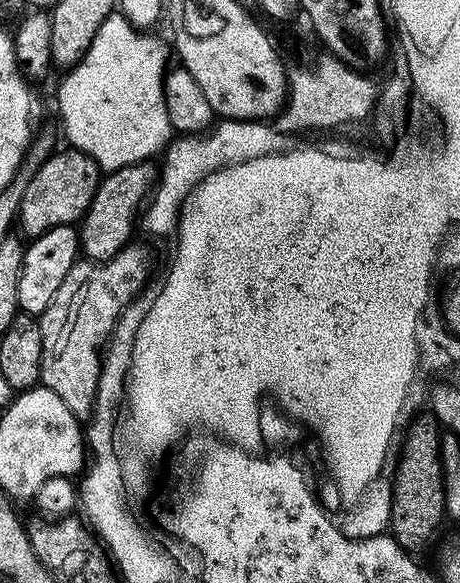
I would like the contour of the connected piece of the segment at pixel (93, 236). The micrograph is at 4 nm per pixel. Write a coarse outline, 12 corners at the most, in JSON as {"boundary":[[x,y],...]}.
{"boundary":[[151,161],[101,177],[78,223],[87,261],[133,241],[157,185]]}

